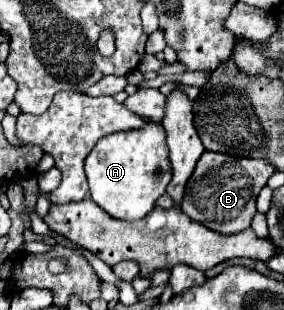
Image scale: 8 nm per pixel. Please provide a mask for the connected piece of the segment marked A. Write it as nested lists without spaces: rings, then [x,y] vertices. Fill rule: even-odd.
[[[147,123],[141,129],[119,131],[103,137],[85,161],[91,199],[115,219],[143,219],[155,207],[155,201],[165,193],[165,187],[171,179],[171,163],[165,137],[165,129],[153,123]]]

